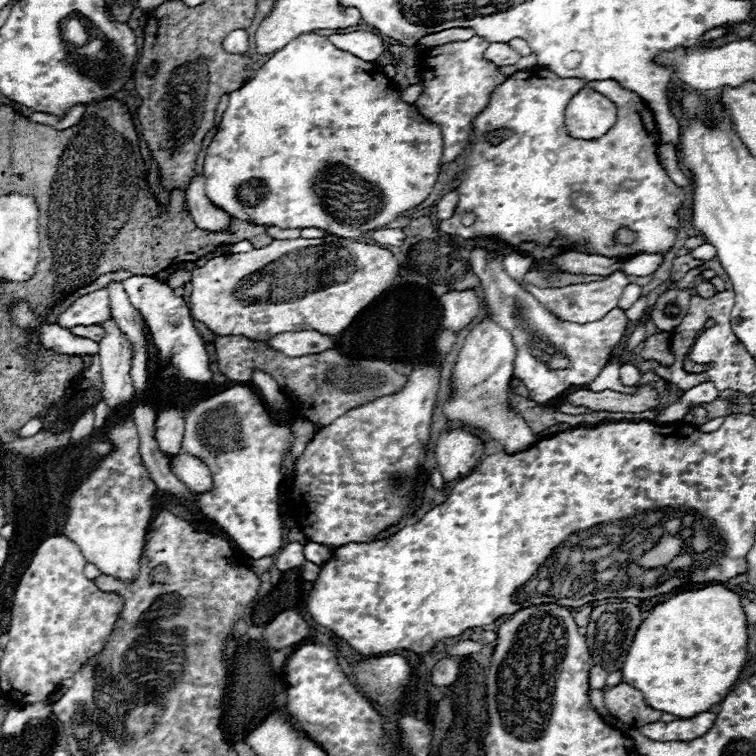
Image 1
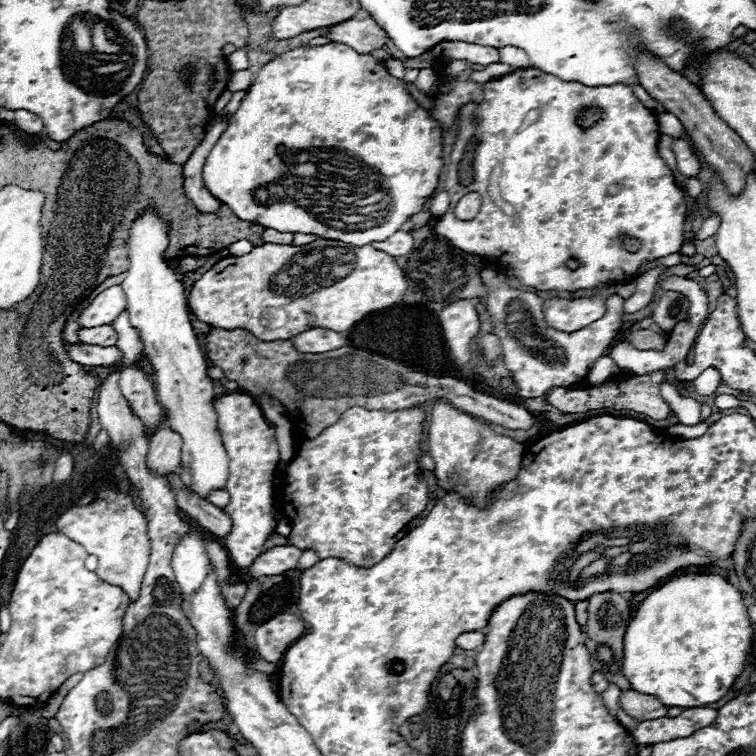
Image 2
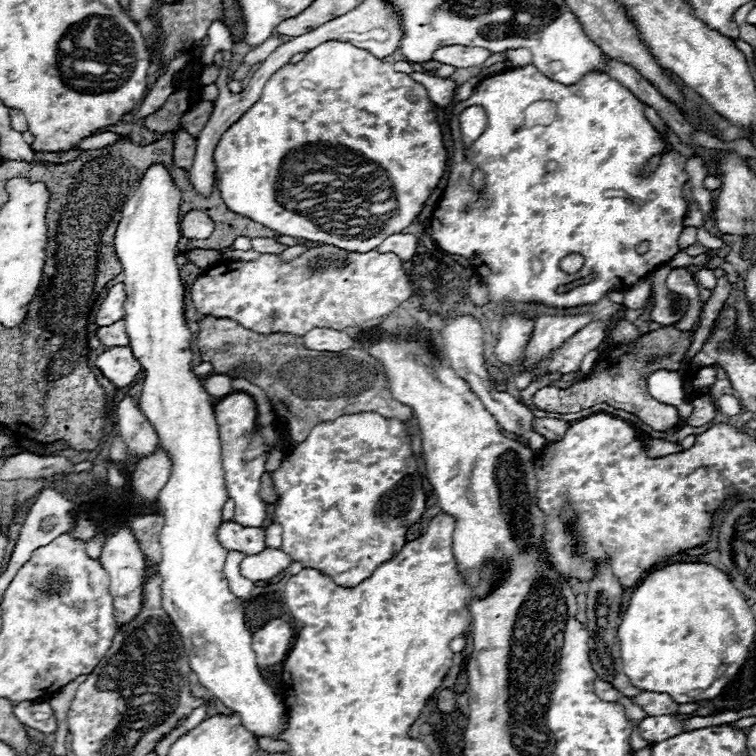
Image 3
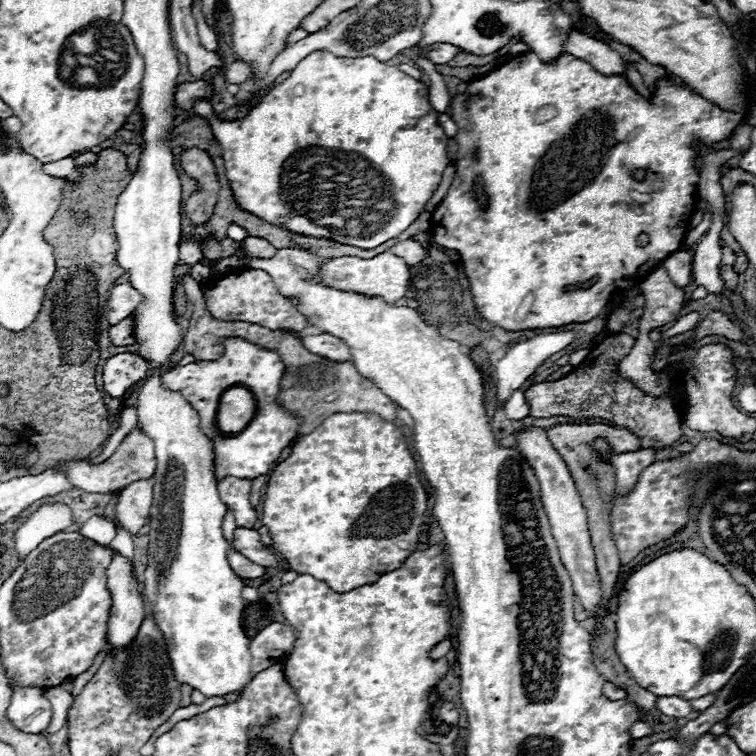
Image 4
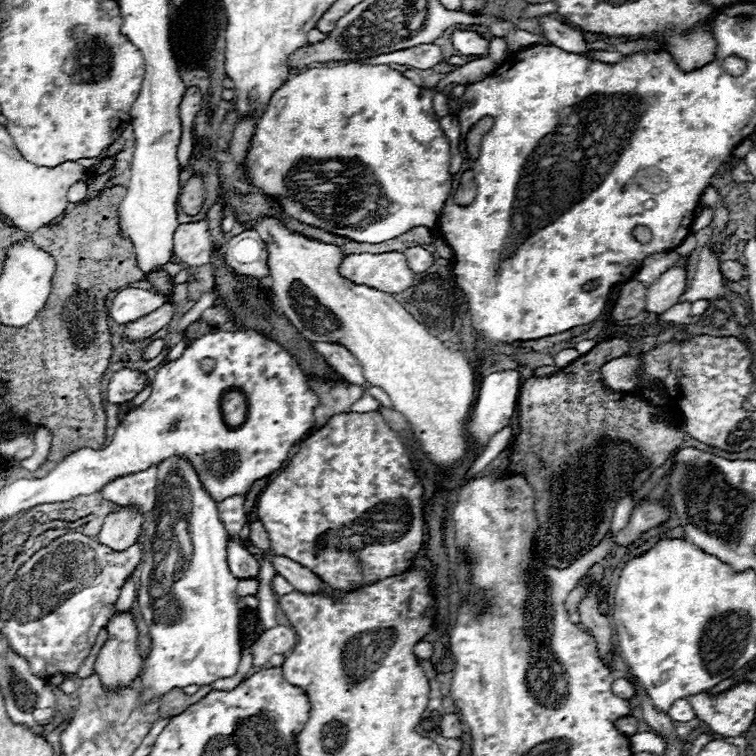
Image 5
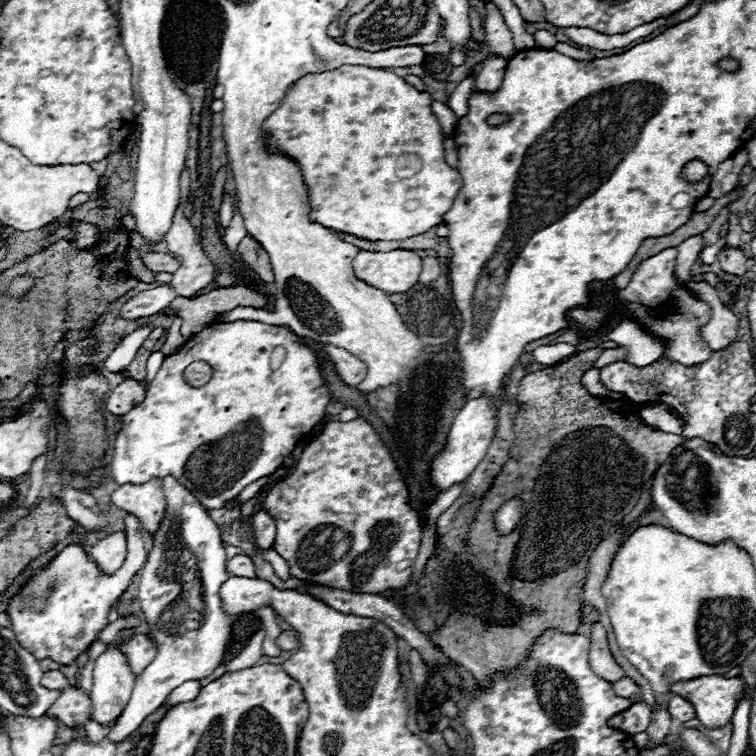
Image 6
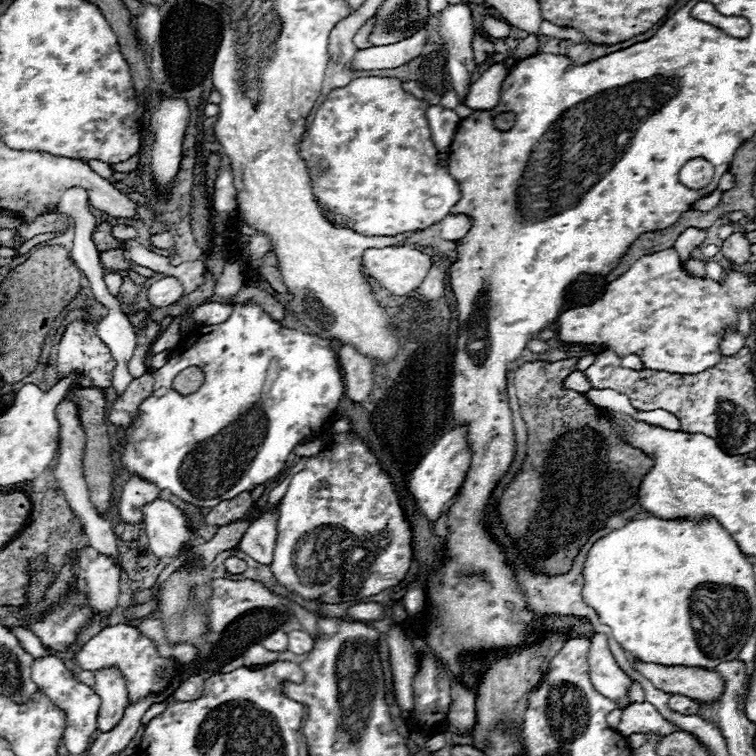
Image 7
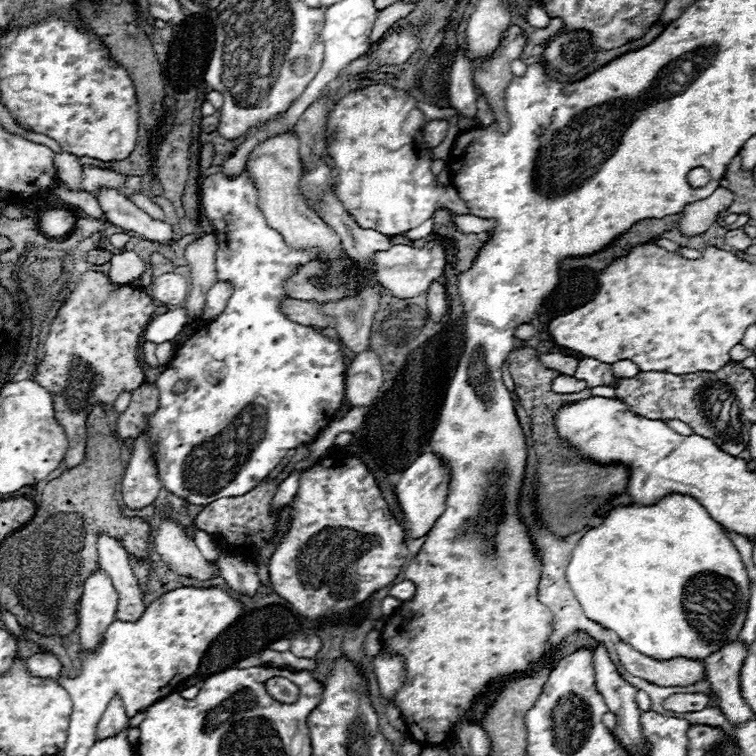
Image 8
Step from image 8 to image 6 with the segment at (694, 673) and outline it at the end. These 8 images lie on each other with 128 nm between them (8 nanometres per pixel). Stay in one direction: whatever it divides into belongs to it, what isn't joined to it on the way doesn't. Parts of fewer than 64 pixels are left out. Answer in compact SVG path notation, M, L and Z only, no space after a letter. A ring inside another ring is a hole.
M700 676L694 680L680 680L670 684L670 692L684 696L696 708L696 716L706 728L732 722L742 688L744 682L740 678L728 680L724 676Z

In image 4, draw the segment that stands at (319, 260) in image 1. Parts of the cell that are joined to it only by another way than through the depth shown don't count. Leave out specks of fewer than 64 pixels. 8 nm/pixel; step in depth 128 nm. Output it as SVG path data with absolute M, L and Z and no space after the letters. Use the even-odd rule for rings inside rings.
M382 252L374 258L358 258L358 256L342 256L342 258L332 258L326 260L326 264L322 264L322 284L346 290L346 292L360 292L360 294L368 294L368 296L382 296L388 302L396 302L400 300L406 290L408 290L408 282L410 282L410 268L406 266L406 262L392 254L392 252ZM248 268L248 272L228 274L222 280L210 284L204 298L206 298L208 312L216 320L224 320L224 322L242 320L242 322L260 324L260 326L270 328L270 330L288 328L288 330L296 330L296 332L300 332L308 326L304 316L300 316L300 312L296 310L296 304L286 300L284 296L280 296L272 278L264 270Z

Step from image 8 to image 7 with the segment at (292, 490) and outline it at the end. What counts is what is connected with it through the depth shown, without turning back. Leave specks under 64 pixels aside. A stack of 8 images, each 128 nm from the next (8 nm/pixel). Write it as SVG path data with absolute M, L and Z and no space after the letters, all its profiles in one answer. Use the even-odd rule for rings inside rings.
M280 502L278 506L274 508L266 508L262 512L262 516L246 530L244 538L240 540L240 546L238 550L242 550L244 554L248 554L250 558L254 558L256 562L262 562L262 564L270 564L272 562L272 554L274 554L274 544L276 544L276 522L278 522L278 508L280 508Z

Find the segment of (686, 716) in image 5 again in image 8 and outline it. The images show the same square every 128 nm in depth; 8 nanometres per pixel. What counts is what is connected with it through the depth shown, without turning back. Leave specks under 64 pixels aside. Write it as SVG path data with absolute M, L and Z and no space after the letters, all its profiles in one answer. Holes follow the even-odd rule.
M672 694L662 702L662 708L670 712L698 712L702 708L714 706L714 700L716 698L708 694Z

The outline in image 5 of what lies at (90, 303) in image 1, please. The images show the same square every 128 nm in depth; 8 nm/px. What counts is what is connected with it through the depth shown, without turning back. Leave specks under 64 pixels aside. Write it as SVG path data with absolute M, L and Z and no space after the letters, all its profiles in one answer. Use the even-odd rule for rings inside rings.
M122 288L112 298L108 314L116 324L128 324L142 316L148 316L150 312L160 308L164 302L166 302L166 296L158 294L156 290Z

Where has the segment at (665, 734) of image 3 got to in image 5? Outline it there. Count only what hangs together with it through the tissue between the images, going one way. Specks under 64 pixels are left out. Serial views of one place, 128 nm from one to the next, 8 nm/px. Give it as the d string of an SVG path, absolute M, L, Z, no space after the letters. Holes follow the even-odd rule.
M624 716L624 718L616 720L616 728L618 728L622 734L632 736L632 734L638 732L638 722L636 722L634 716Z

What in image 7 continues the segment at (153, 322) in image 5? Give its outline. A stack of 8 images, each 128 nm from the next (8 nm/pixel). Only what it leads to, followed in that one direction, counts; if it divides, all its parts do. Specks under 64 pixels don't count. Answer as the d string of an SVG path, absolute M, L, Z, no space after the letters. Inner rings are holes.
M244 286L240 290L240 294L232 302L244 302L244 300L250 300L250 298L254 298L274 320L284 320L286 318L286 310L288 310L286 304L276 300L272 294L268 294L268 292L260 290L260 288L246 288Z

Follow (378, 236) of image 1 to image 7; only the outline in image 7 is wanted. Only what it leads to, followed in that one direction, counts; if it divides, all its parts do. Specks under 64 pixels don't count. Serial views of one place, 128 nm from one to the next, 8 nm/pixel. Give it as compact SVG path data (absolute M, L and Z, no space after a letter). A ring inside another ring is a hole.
M436 266L432 268L432 272L426 276L424 284L420 286L420 294L428 300L440 300L444 296L446 290L446 282L444 282L444 272L440 272Z

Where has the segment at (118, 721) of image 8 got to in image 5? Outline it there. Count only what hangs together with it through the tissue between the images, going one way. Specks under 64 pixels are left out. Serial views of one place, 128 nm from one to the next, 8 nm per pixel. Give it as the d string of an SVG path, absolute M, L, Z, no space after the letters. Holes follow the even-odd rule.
M132 614L112 616L108 622L108 640L98 652L94 674L106 690L120 692L138 676L144 658L138 650L138 630Z

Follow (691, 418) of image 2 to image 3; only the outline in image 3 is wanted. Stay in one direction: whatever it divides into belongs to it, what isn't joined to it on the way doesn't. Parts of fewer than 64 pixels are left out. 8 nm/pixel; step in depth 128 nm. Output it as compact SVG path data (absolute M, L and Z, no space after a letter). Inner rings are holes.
M670 370L652 372L648 376L648 390L656 400L676 406L682 420L686 420L692 414L692 404L686 402L686 396L682 390L682 374L680 372L670 372Z

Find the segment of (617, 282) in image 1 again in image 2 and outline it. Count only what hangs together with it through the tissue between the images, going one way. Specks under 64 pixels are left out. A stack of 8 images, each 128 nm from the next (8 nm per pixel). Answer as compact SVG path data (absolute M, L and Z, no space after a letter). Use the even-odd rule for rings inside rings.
M614 284L606 286L596 298L552 298L544 302L544 320L548 328L560 332L574 332L596 322L606 312L606 298L614 292Z

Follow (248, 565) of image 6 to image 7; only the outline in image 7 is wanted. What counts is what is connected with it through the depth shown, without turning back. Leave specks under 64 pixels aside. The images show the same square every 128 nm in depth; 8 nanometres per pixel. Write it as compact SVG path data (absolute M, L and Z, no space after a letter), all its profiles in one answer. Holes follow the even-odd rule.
M230 556L230 558L224 560L224 568L226 568L228 574L242 574L242 572L246 572L248 564L238 556Z

